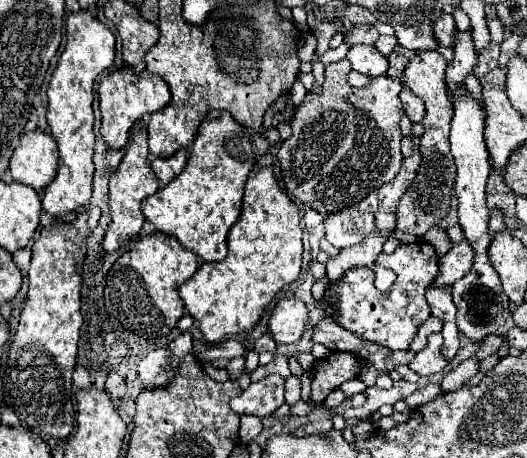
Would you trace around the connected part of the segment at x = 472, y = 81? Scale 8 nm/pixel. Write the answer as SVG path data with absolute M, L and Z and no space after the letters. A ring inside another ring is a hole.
M472 71L470 75L466 75L466 87L468 87L470 95L472 95L476 101L480 101L480 105L484 105L482 99L480 99L480 83L478 83L478 77L476 77L474 71Z

